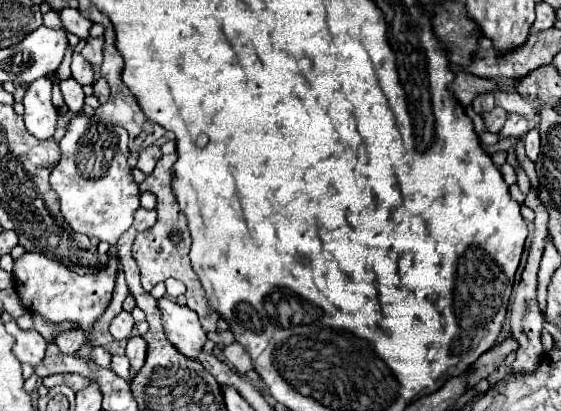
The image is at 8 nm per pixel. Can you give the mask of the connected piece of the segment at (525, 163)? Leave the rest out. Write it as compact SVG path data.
M521 138L521 142L515 147L515 153L519 161L519 167L524 170L530 180L531 187L538 194L539 180L535 171L535 165L525 154L523 138Z

